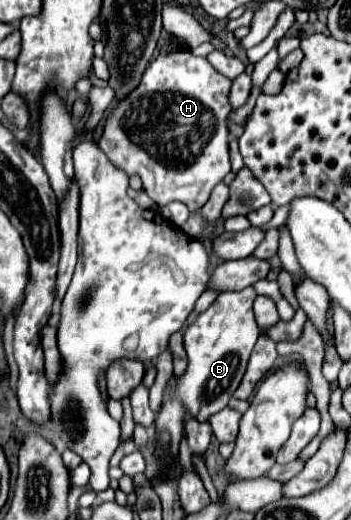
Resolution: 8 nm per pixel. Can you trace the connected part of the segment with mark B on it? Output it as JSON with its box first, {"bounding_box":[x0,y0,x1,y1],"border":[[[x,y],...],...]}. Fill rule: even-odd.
{"bounding_box":[138,288,260,484],"border":[[[244,288],[240,292],[222,292],[206,312],[198,314],[196,324],[184,328],[184,348],[188,354],[188,366],[180,376],[172,374],[172,378],[168,380],[164,400],[154,422],[154,436],[150,444],[138,448],[146,460],[144,474],[150,484],[174,476],[172,468],[178,456],[180,438],[184,434],[184,416],[190,414],[198,422],[206,422],[208,416],[228,406],[228,400],[232,398],[246,372],[246,362],[256,344],[256,338],[260,336],[260,328],[252,312],[254,298],[256,292],[252,288]],[[162,432],[170,434],[168,446],[160,444]]]}

